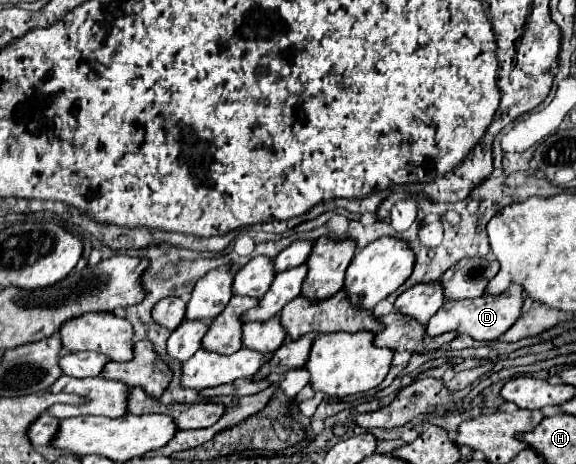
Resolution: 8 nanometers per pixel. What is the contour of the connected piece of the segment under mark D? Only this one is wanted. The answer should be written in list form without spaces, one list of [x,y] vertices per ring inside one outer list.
[[[511,285],[507,291],[503,291],[503,295],[485,293],[475,299],[449,299],[427,323],[427,335],[435,337],[447,331],[459,331],[471,335],[477,341],[495,341],[519,319],[523,307],[523,295],[525,291],[521,287]]]

